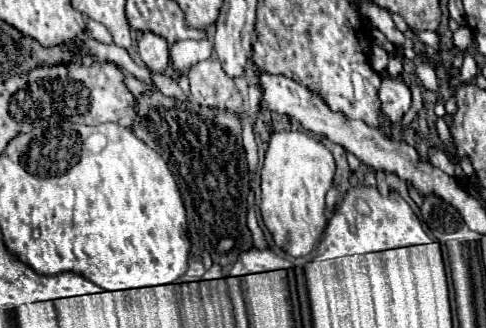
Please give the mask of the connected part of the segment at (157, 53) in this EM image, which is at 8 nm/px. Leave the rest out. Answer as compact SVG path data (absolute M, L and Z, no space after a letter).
M145 32L141 36L139 56L153 74L163 74L169 68L169 62L171 62L167 42L161 36L153 34L153 32Z

